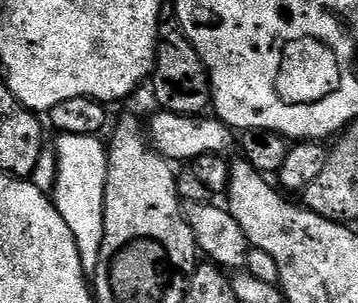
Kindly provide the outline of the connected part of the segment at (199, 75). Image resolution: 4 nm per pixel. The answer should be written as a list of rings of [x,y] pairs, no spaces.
[[[163,22],[158,25],[158,43],[158,55],[154,58],[154,71],[152,73],[154,96],[158,99],[157,107],[163,112],[175,112],[181,116],[196,116],[205,113],[212,104],[210,72],[206,69],[206,64],[200,58],[198,51],[192,46],[189,35],[183,32],[177,23]]]

